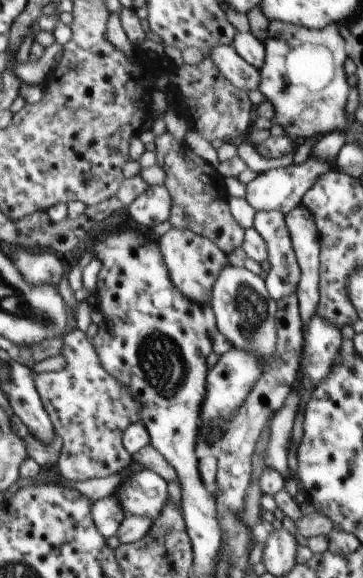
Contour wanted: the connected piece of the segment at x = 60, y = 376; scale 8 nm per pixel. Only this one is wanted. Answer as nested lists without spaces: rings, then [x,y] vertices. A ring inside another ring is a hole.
[[[74,327],[62,338],[61,354],[66,366],[58,372],[35,373],[33,380],[47,411],[54,432],[63,440],[62,449],[56,466],[58,472],[71,482],[102,479],[123,471],[132,462],[132,455],[125,450],[121,433],[130,425],[140,421],[138,412],[140,403],[115,377],[112,377],[102,366],[92,345],[84,332]]]

